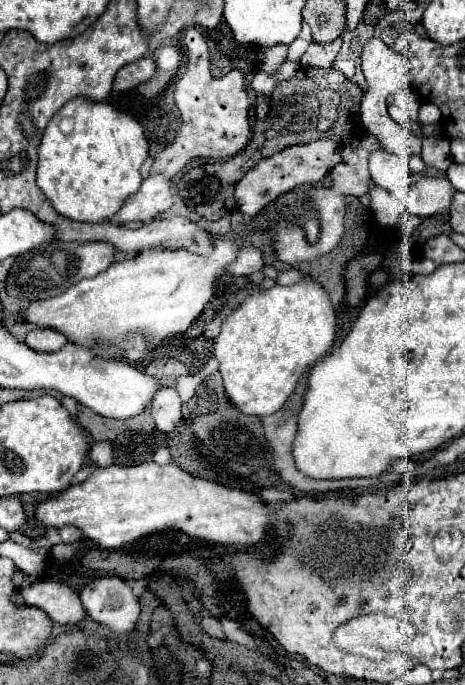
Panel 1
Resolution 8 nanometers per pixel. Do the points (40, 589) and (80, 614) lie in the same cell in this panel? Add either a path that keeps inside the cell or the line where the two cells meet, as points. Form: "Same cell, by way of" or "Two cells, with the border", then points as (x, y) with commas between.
Same cell, by way of (62, 594)

